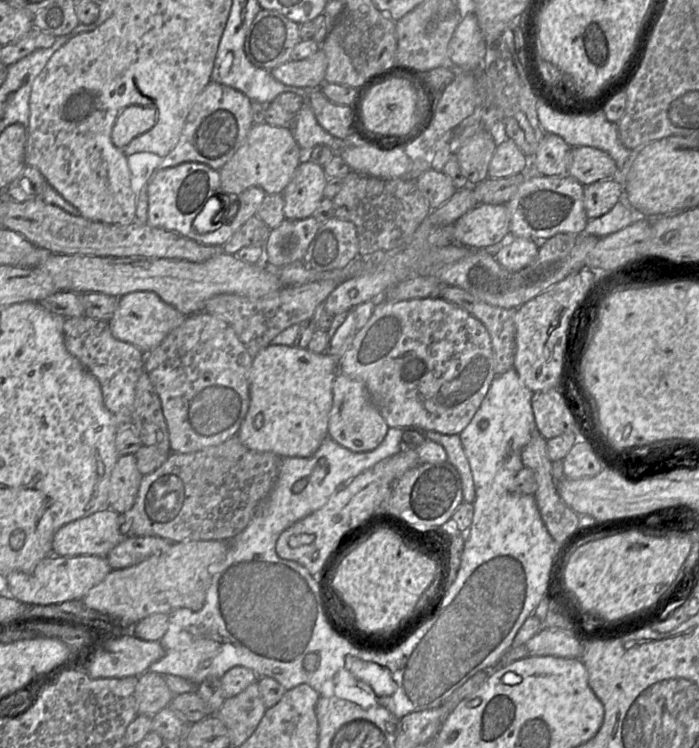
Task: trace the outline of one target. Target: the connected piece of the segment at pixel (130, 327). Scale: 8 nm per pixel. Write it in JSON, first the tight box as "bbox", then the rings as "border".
{"bbox":[108,291,185,354],"border":[[[136,291],[118,298],[116,310],[108,325],[115,338],[130,343],[147,354],[156,348],[173,329],[180,326],[185,318],[183,313],[165,303],[157,294]]]}

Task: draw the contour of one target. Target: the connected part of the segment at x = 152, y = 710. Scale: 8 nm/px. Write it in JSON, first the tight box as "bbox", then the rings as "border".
{"bbox":[135,671,174,717],"border":[[[146,671],[141,676],[135,689],[137,716],[154,717],[160,710],[167,707],[174,698],[164,676],[153,671]]]}

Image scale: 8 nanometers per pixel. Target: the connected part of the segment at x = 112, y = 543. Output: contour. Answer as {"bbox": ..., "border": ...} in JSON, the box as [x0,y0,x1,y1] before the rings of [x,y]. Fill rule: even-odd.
{"bbox":[54,509,127,557],"border":[[[105,509],[61,527],[54,535],[54,556],[96,555],[106,557],[127,535],[121,531],[122,514]]]}

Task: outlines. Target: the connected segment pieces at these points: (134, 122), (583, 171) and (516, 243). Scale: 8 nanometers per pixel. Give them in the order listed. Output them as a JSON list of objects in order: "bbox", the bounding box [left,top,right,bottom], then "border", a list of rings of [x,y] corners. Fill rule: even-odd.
[{"bbox":[112,105,157,148],"border":[[[131,105],[126,107],[113,125],[112,143],[118,148],[125,147],[135,137],[150,130],[156,120],[157,110],[154,106]]]},{"bbox":[567,147,617,186],"border":[[[572,147],[567,175],[584,186],[611,178],[617,171],[614,159],[600,149]]]},{"bbox":[494,237,540,271],"border":[[[509,237],[494,257],[506,269],[519,271],[536,259],[539,245],[540,242],[526,238]]]}]

